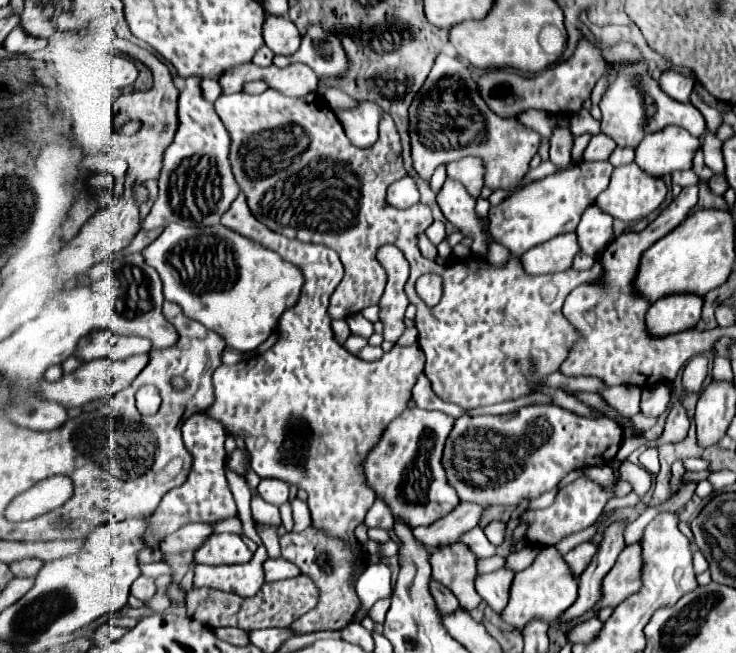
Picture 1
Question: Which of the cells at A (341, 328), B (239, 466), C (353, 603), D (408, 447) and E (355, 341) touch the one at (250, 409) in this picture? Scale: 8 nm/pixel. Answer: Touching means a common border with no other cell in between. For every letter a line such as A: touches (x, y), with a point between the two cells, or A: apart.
A: touches (333, 334)
B: touches (250, 455)
C: touches (335, 536)
D: touches (374, 448)
E: touches (349, 350)

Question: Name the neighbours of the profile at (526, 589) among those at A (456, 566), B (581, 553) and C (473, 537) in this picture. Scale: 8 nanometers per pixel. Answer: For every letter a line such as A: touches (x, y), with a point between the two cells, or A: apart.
A: apart
B: touches (569, 567)
C: apart

